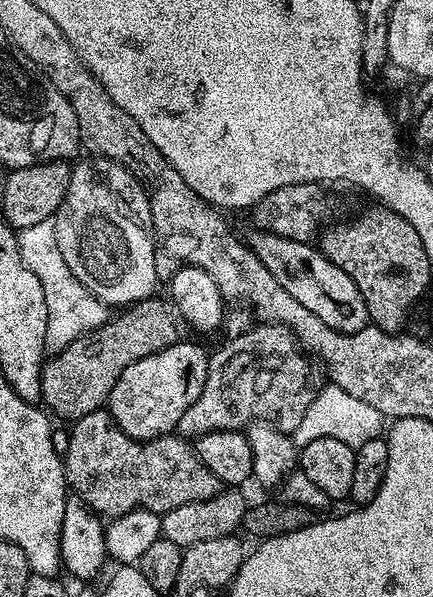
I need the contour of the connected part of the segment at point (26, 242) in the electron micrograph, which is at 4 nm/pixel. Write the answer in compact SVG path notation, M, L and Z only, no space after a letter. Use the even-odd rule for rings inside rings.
M54 219L45 222L36 222L34 226L25 226L18 229L19 249L21 258L33 274L41 282L41 290L45 290L45 310L47 311L47 346L52 353L69 346L86 332L100 328L109 319L108 305L98 300L92 292L77 278L73 278L73 270L65 266L65 258L61 258L61 246L57 246L57 230Z

